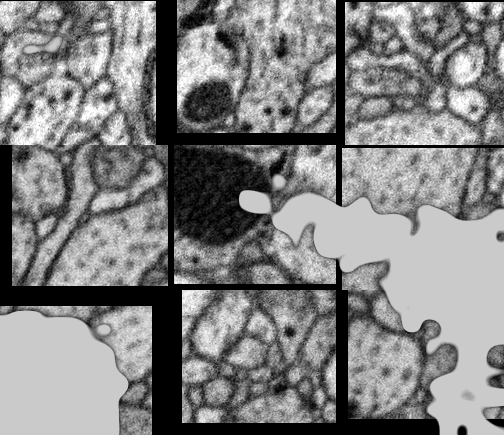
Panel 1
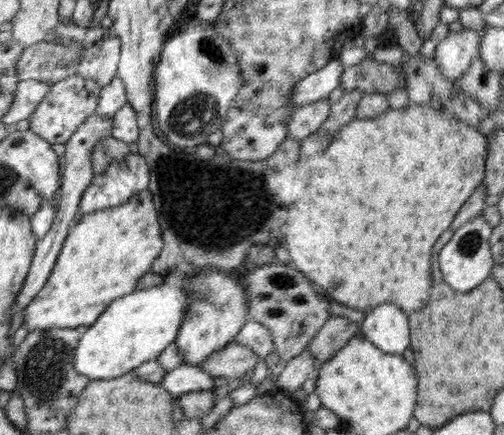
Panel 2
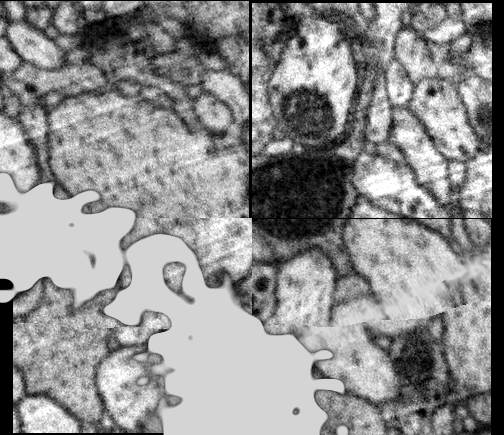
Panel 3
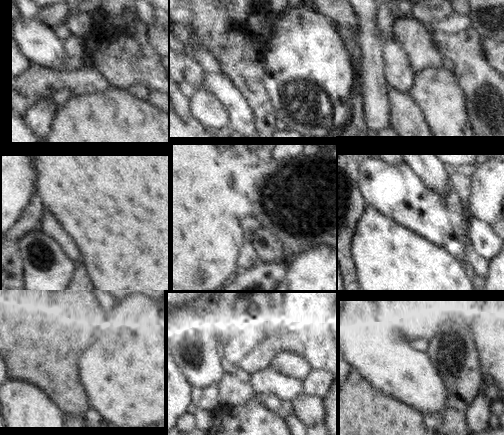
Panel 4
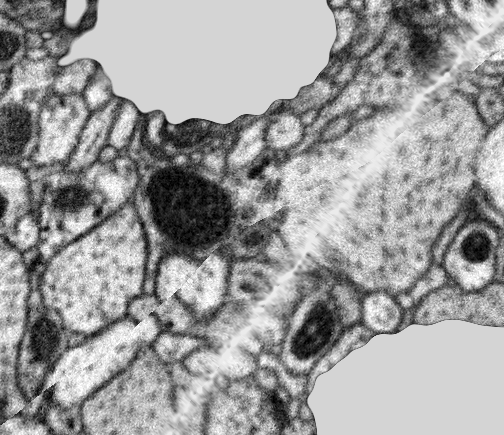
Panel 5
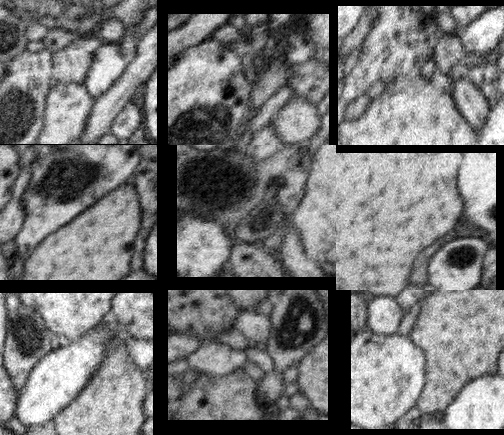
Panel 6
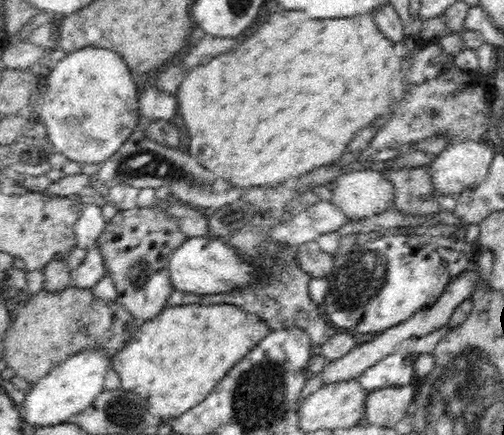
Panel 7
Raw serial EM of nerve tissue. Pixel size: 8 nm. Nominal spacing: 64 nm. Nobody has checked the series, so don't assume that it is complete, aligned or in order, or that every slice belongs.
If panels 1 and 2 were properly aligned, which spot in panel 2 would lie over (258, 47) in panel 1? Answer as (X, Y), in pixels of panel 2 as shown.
(248, 58)

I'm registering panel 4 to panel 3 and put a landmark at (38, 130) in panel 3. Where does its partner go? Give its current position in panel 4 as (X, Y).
(41, 136)

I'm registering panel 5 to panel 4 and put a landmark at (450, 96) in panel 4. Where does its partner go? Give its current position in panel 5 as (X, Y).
(48, 120)

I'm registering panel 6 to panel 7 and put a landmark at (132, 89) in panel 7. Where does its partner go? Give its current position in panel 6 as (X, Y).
(392, 340)

